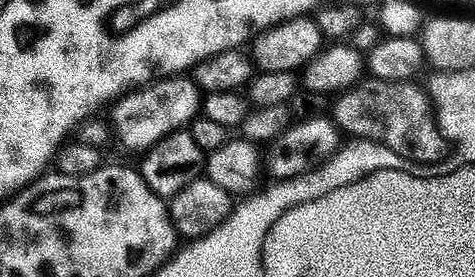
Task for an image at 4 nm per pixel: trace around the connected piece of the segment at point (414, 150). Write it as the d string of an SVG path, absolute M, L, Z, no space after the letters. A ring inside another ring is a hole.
M381 79L363 80L357 87L346 90L333 102L338 110L333 122L343 134L359 137L362 141L375 141L383 145L387 154L403 162L411 161L419 167L436 166L448 156L448 144L438 123L432 97L414 83L383 81Z

